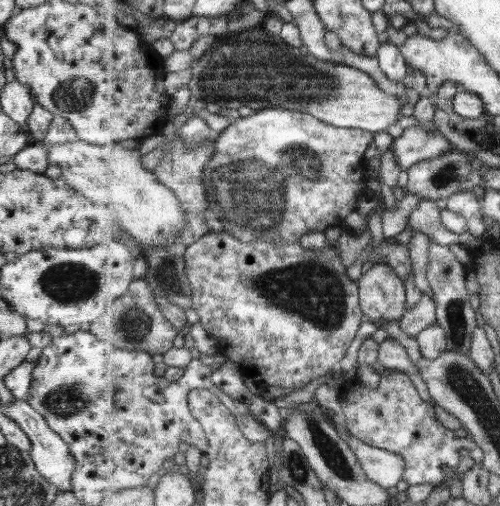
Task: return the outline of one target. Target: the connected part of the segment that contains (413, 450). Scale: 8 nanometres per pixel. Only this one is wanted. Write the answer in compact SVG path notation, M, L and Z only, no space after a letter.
M387 367L381 375L381 381L378 383L378 388L370 388L370 385L361 385L361 380L356 376L355 383L360 387L352 391L351 385L347 386L343 392L346 400L344 400L344 412L348 417L348 427L357 436L364 439L371 445L385 448L386 450L393 450L395 453L404 454L408 460L408 472L406 474L406 481L410 484L414 483L432 483L440 485L444 482L450 474L450 470L456 471L464 458L462 458L462 448L469 449L471 456L477 462L483 462L484 450L479 446L476 439L472 437L457 436L456 430L444 426L438 420L436 414L436 405L426 402L422 398L422 392L416 388L414 380L410 374L406 374L405 370L399 368Z

